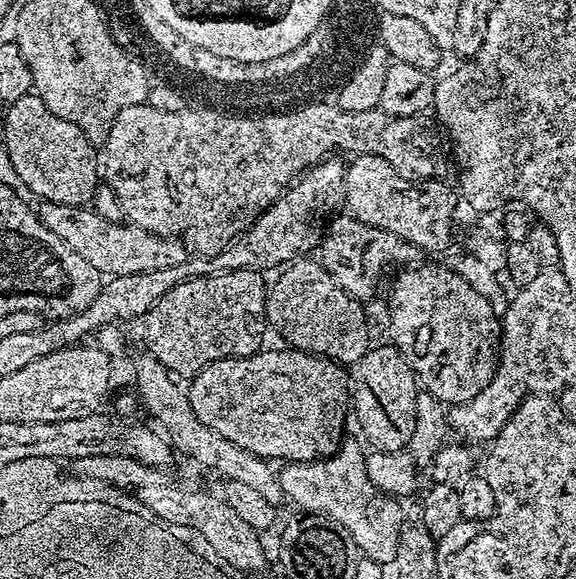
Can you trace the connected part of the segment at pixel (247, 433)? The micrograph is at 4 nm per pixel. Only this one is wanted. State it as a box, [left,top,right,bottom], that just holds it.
[186,347,350,463]

